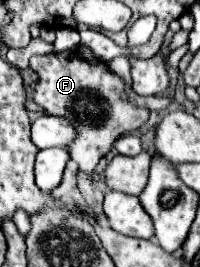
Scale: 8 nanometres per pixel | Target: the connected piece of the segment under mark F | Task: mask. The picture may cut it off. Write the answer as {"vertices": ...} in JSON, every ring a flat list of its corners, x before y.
{"vertices":[[76,46,70,52,32,56,30,68,38,74,34,100,52,116,64,116,76,124,76,140,68,146,72,160,82,172,94,172,98,160,108,154,114,140,140,128,148,120,148,110,136,108,124,94,124,82,108,70,88,48]]}

